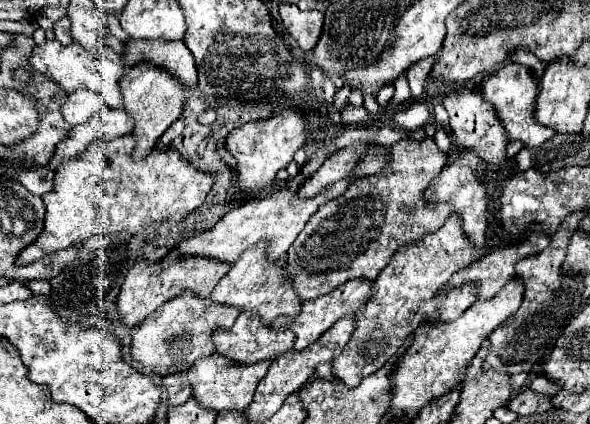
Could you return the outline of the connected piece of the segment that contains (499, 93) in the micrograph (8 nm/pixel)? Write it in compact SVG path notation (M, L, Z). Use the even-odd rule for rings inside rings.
M509 63L505 65L501 71L493 73L491 77L483 79L477 87L477 93L493 105L509 141L521 141L523 147L527 149L535 149L539 147L543 141L551 139L553 133L549 133L549 129L541 129L541 125L533 125L533 101L537 97L537 81L531 75L529 67L517 65L517 63Z

